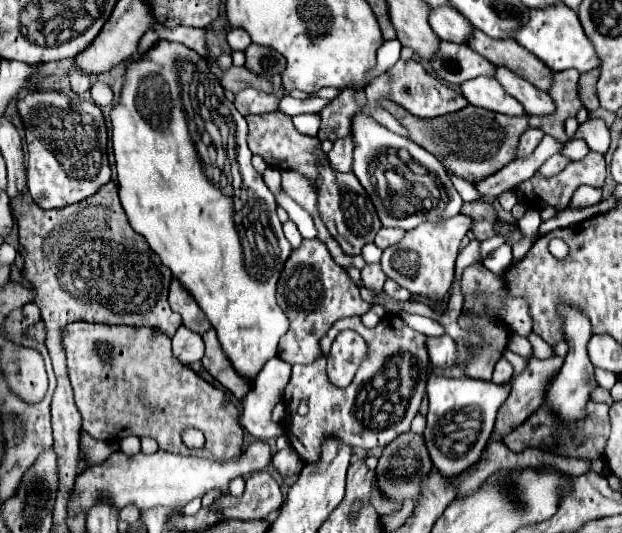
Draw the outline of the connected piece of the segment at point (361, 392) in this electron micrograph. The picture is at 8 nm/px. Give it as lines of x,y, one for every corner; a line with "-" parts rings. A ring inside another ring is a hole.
385,314
375,328
365,328
359,316
337,320
329,332
321,338
321,356
313,364
293,366
291,380
285,388
287,406
287,436
291,446
295,444
297,454
307,462
315,464
321,458
321,446
325,440
335,438
351,448
383,448
399,434
407,432
419,404
425,396
425,382
429,374
429,354
425,348
427,336
409,328
399,314
-
343,330
361,332
369,346
367,358
361,362
353,382
347,388
329,384
327,378
327,354
-
307,398
309,414
299,416
299,400
-
293,434
293,440
291,440

